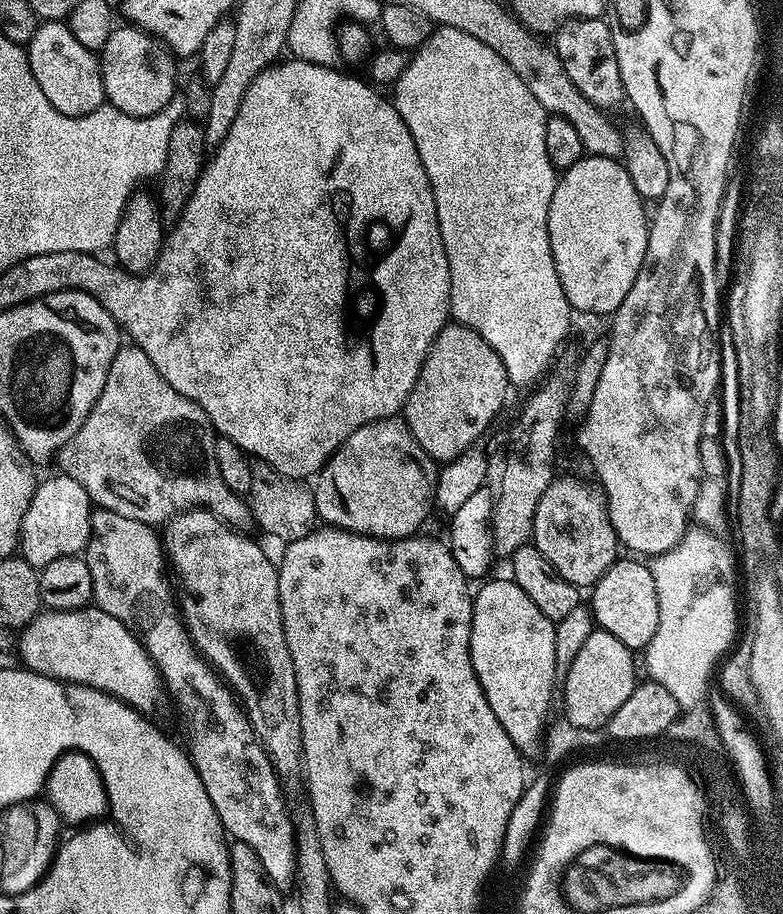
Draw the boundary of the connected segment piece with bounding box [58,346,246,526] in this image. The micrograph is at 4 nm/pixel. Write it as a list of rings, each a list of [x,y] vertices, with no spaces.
[[[122,346],[118,350],[118,354],[114,354],[114,362],[110,362],[110,374],[106,374],[106,386],[102,386],[102,394],[98,394],[98,402],[94,402],[94,410],[90,410],[86,422],[82,422],[78,434],[74,434],[74,438],[70,438],[70,442],[66,442],[60,447],[59,471],[63,475],[74,478],[74,482],[78,482],[78,486],[82,486],[82,490],[86,490],[86,494],[92,499],[96,508],[105,508],[114,514],[122,514],[122,518],[134,518],[143,524],[160,526],[171,520],[178,510],[202,507],[213,512],[221,520],[232,522],[235,521],[235,516],[245,515],[246,504],[241,497],[229,490],[226,482],[222,482],[222,478],[218,474],[218,462],[214,462],[216,437],[217,433],[214,431],[212,423],[209,422],[208,415],[202,410],[202,406],[198,406],[194,402],[190,402],[190,398],[178,394],[178,390],[174,390],[174,386],[170,386],[170,382],[166,382],[166,378],[162,378],[162,374],[158,374],[158,370],[154,370],[154,362],[150,362],[150,358],[146,358],[143,350],[135,346]]]

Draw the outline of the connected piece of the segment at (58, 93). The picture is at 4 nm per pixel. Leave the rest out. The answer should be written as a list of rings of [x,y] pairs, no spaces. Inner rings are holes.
[[[45,20],[34,30],[34,38],[26,46],[30,74],[42,86],[46,102],[67,116],[85,116],[106,103],[102,70],[97,53],[86,50],[74,34],[70,34],[67,23],[59,20]]]

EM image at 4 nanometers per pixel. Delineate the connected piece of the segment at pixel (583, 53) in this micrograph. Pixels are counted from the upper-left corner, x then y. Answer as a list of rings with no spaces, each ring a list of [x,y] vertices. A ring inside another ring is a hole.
[[[595,16],[585,20],[568,20],[554,34],[554,47],[570,82],[595,108],[609,110],[625,103],[618,54],[614,54],[614,34],[607,19]]]

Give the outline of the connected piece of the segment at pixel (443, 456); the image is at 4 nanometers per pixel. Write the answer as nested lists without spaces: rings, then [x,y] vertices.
[[[449,322],[434,338],[422,370],[402,409],[402,419],[410,426],[418,446],[437,462],[458,458],[492,424],[500,412],[510,385],[502,358],[494,354],[490,342],[466,326]]]

